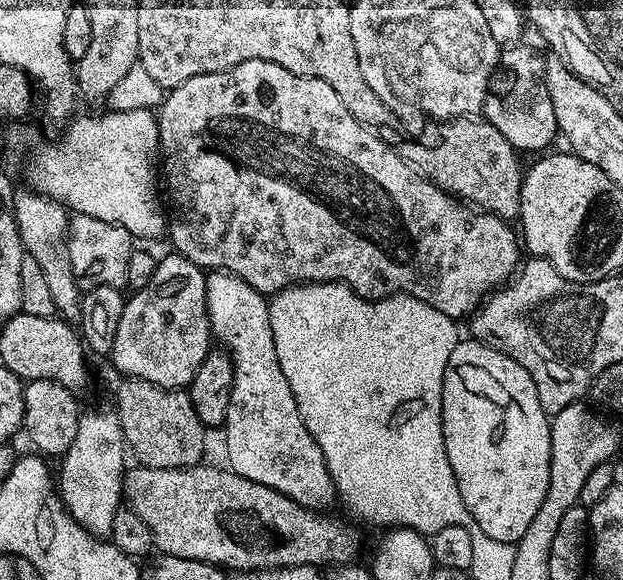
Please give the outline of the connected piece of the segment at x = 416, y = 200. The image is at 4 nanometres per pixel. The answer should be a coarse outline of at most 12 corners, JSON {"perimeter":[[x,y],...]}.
{"perimeter":[[320,78],[156,109],[168,240],[458,322],[520,267]]}

